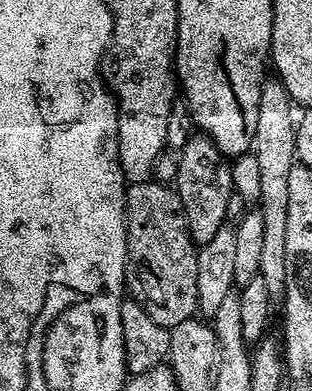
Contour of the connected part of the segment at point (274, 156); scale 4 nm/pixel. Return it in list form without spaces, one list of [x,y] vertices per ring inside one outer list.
[[[269,78],[261,87],[260,112],[256,121],[256,133],[252,153],[258,161],[261,197],[258,212],[263,217],[264,236],[258,277],[267,286],[269,303],[272,307],[283,304],[286,297],[287,254],[285,234],[287,232],[288,175],[296,166],[295,116],[292,117],[292,100],[281,80]]]

